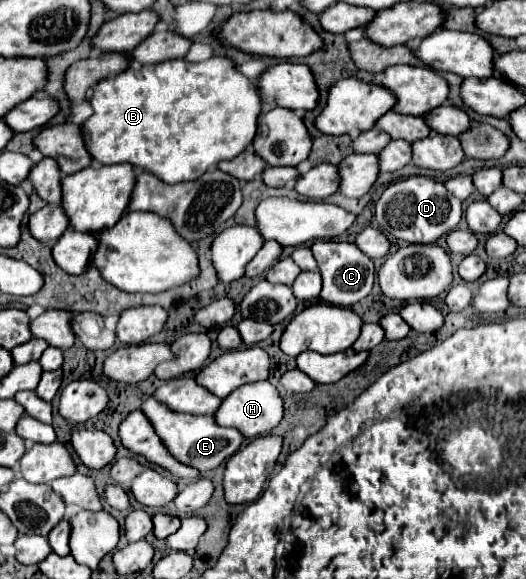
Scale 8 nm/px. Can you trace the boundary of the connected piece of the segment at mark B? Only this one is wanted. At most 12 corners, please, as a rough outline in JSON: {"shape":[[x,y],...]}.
{"shape":[[212,56],[128,68],[82,124],[100,164],[196,180],[254,142],[256,80]]}

